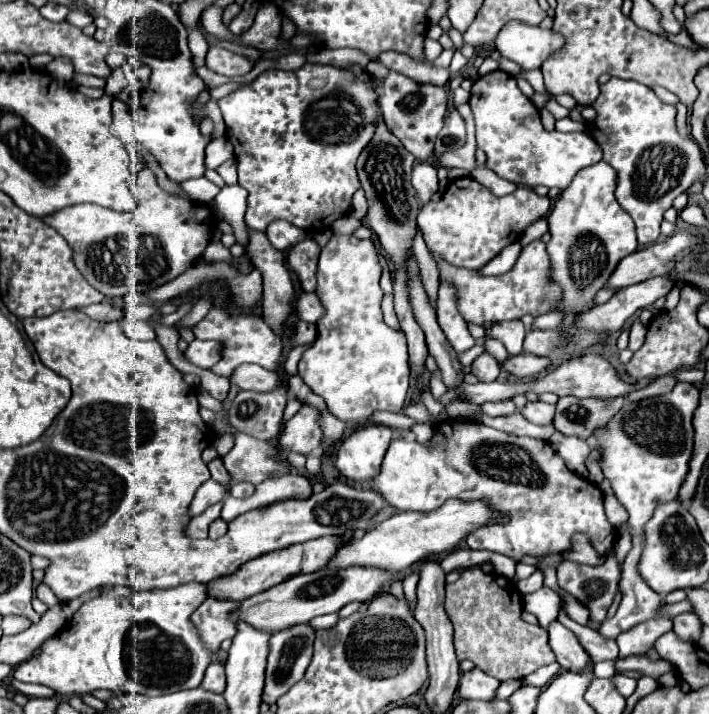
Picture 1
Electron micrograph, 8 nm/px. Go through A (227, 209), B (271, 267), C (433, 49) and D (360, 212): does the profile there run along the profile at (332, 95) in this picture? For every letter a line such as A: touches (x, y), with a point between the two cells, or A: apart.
A: touches (246, 204)
B: touches (256, 230)
C: apart
D: touches (351, 200)

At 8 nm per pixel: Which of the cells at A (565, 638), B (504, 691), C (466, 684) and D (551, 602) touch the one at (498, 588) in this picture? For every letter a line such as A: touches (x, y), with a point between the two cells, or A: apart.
A: touches (550, 645)
B: touches (511, 678)
C: touches (488, 674)
D: touches (522, 602)

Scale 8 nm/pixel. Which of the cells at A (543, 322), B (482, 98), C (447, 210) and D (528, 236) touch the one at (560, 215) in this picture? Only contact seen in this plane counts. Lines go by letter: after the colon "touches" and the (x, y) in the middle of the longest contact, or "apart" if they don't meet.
A: touches (564, 315)
B: touches (578, 171)
C: touches (549, 209)
D: touches (547, 223)

